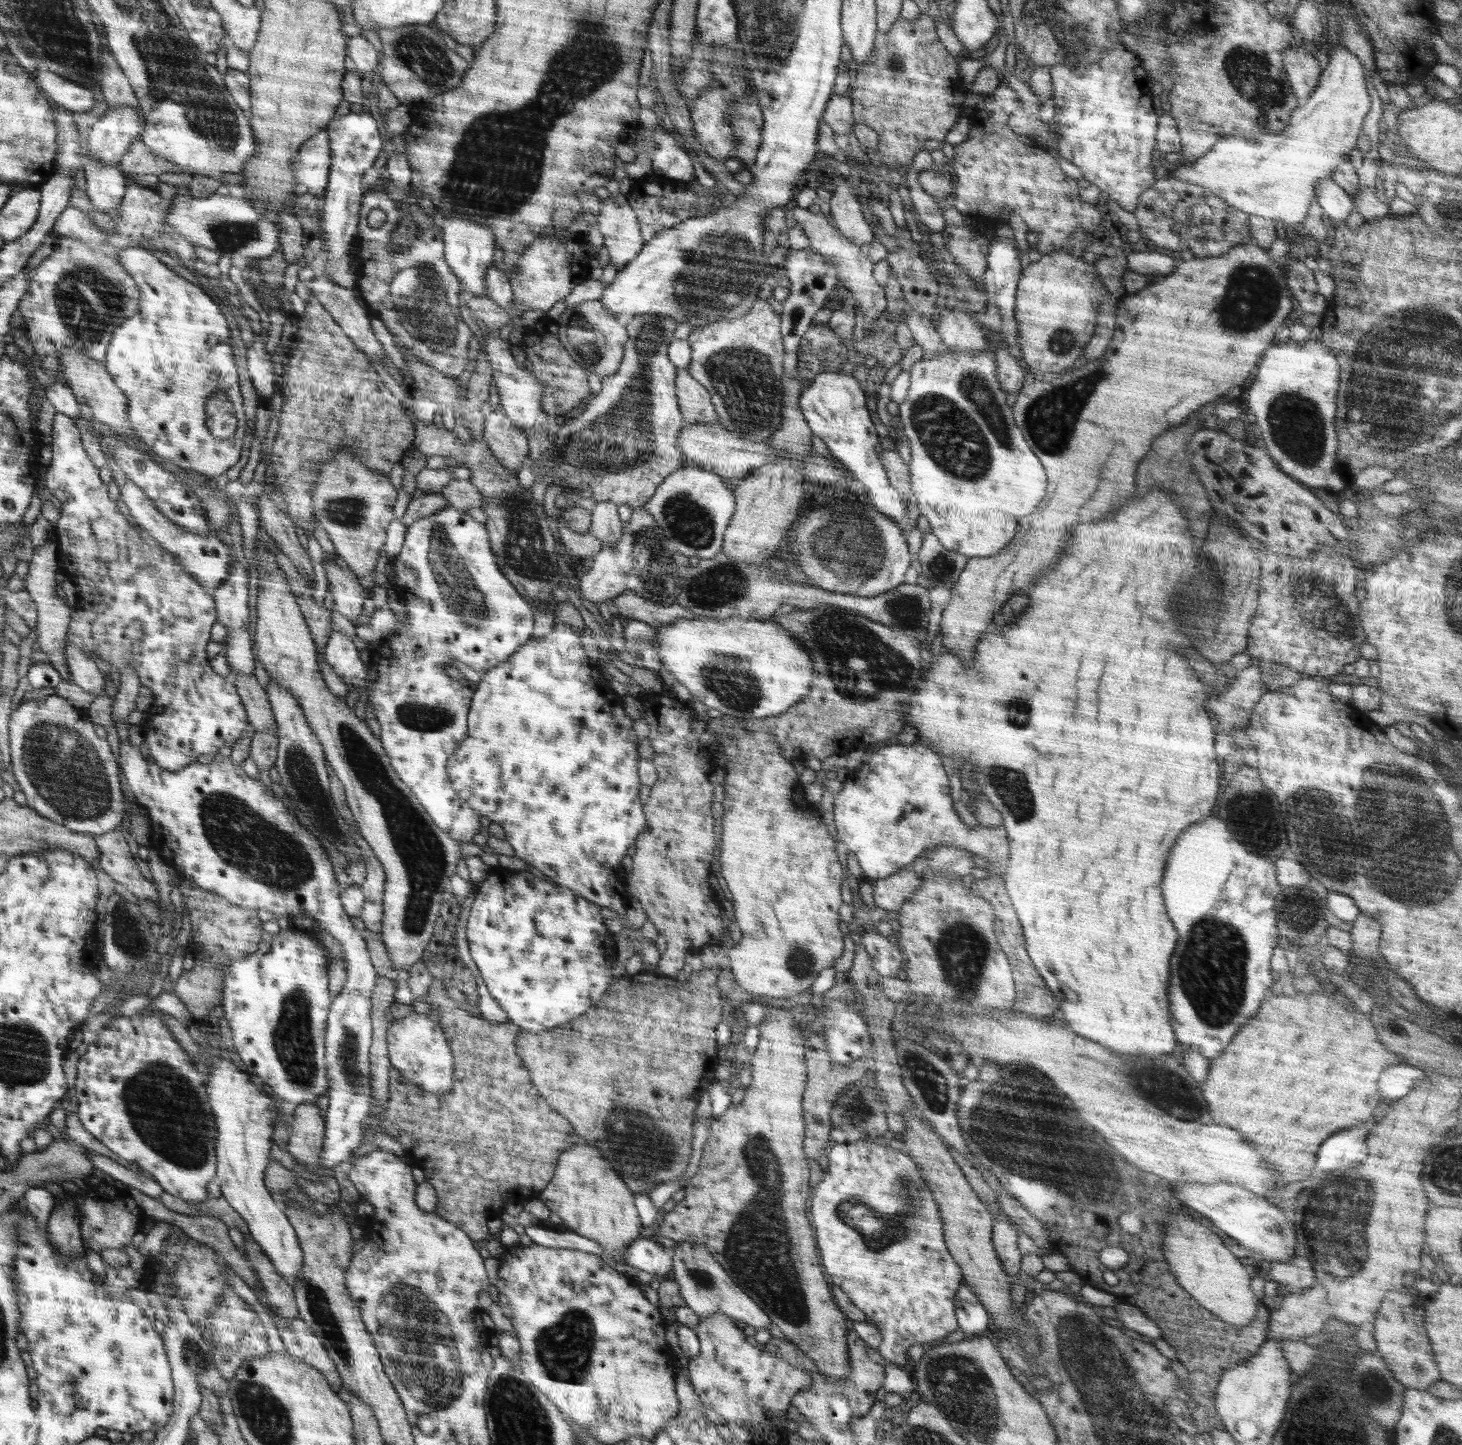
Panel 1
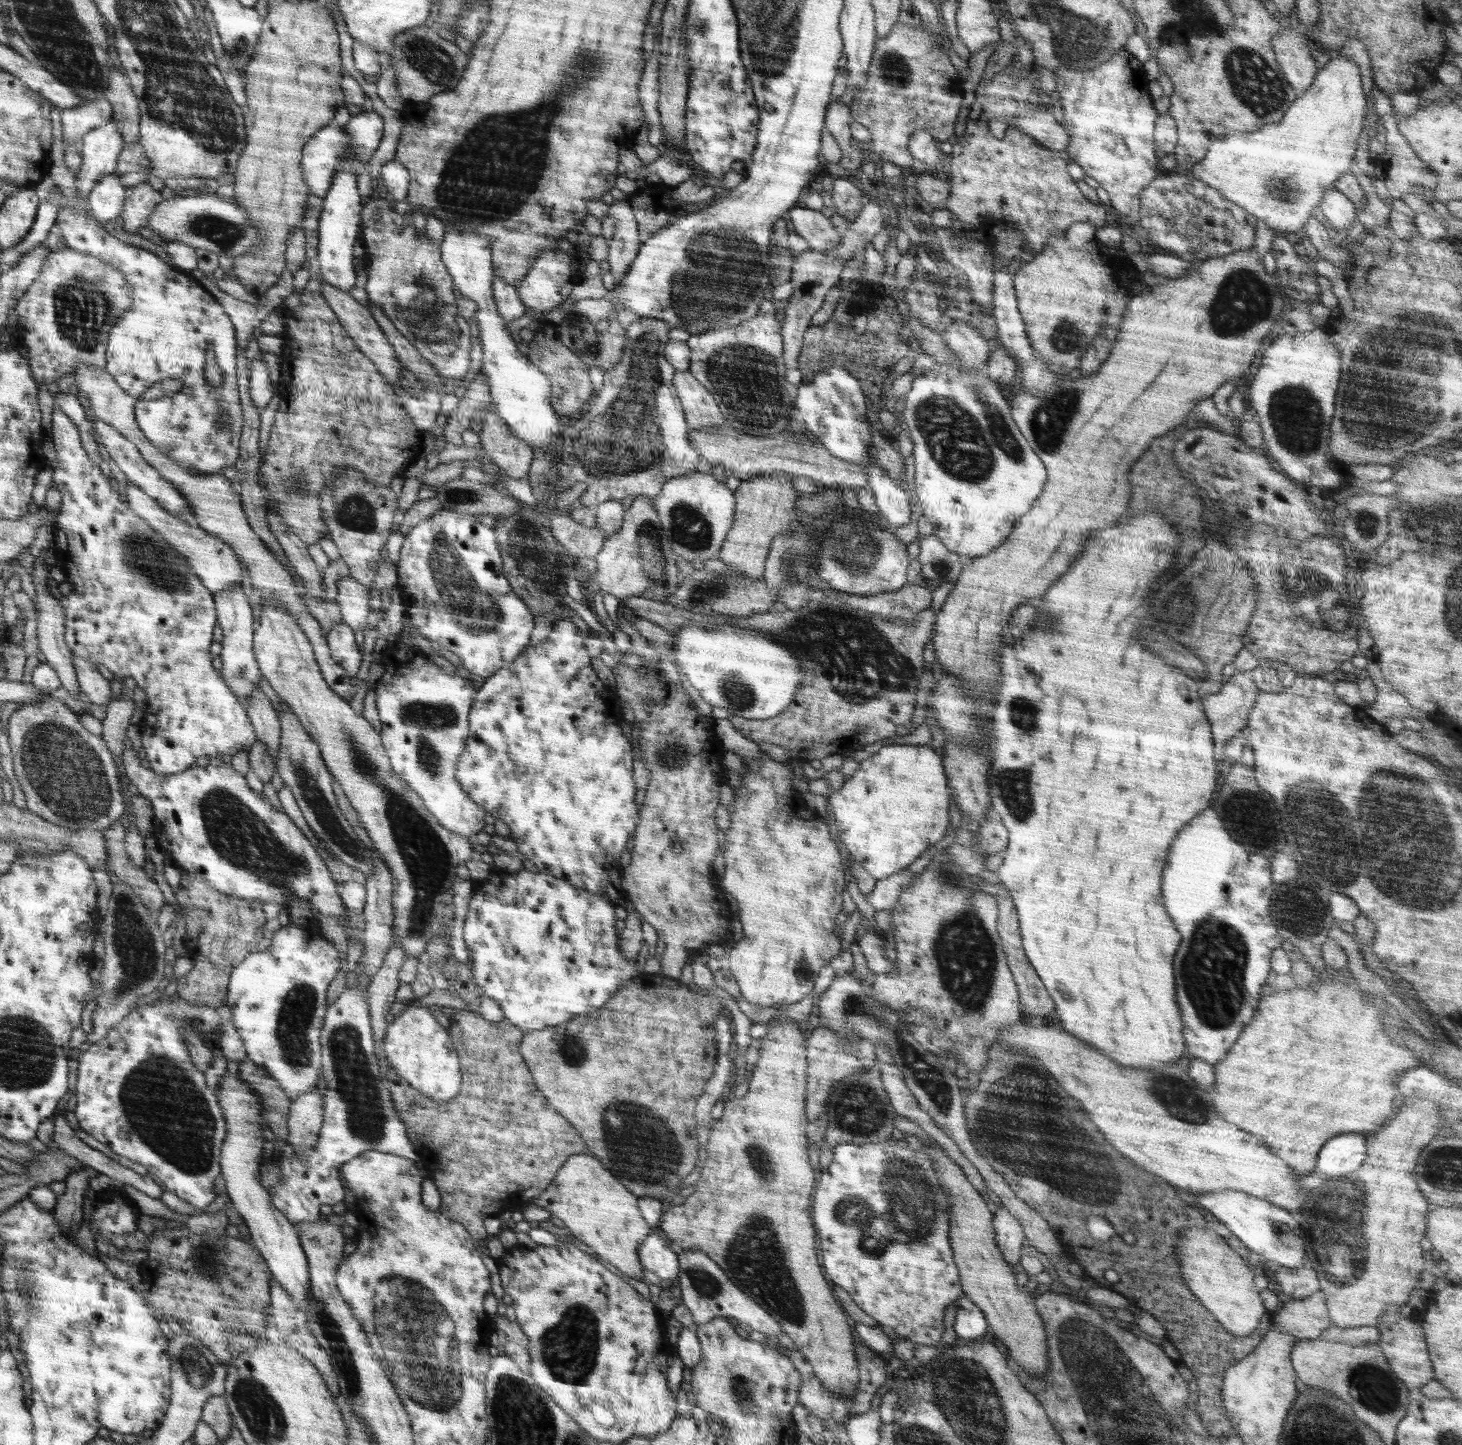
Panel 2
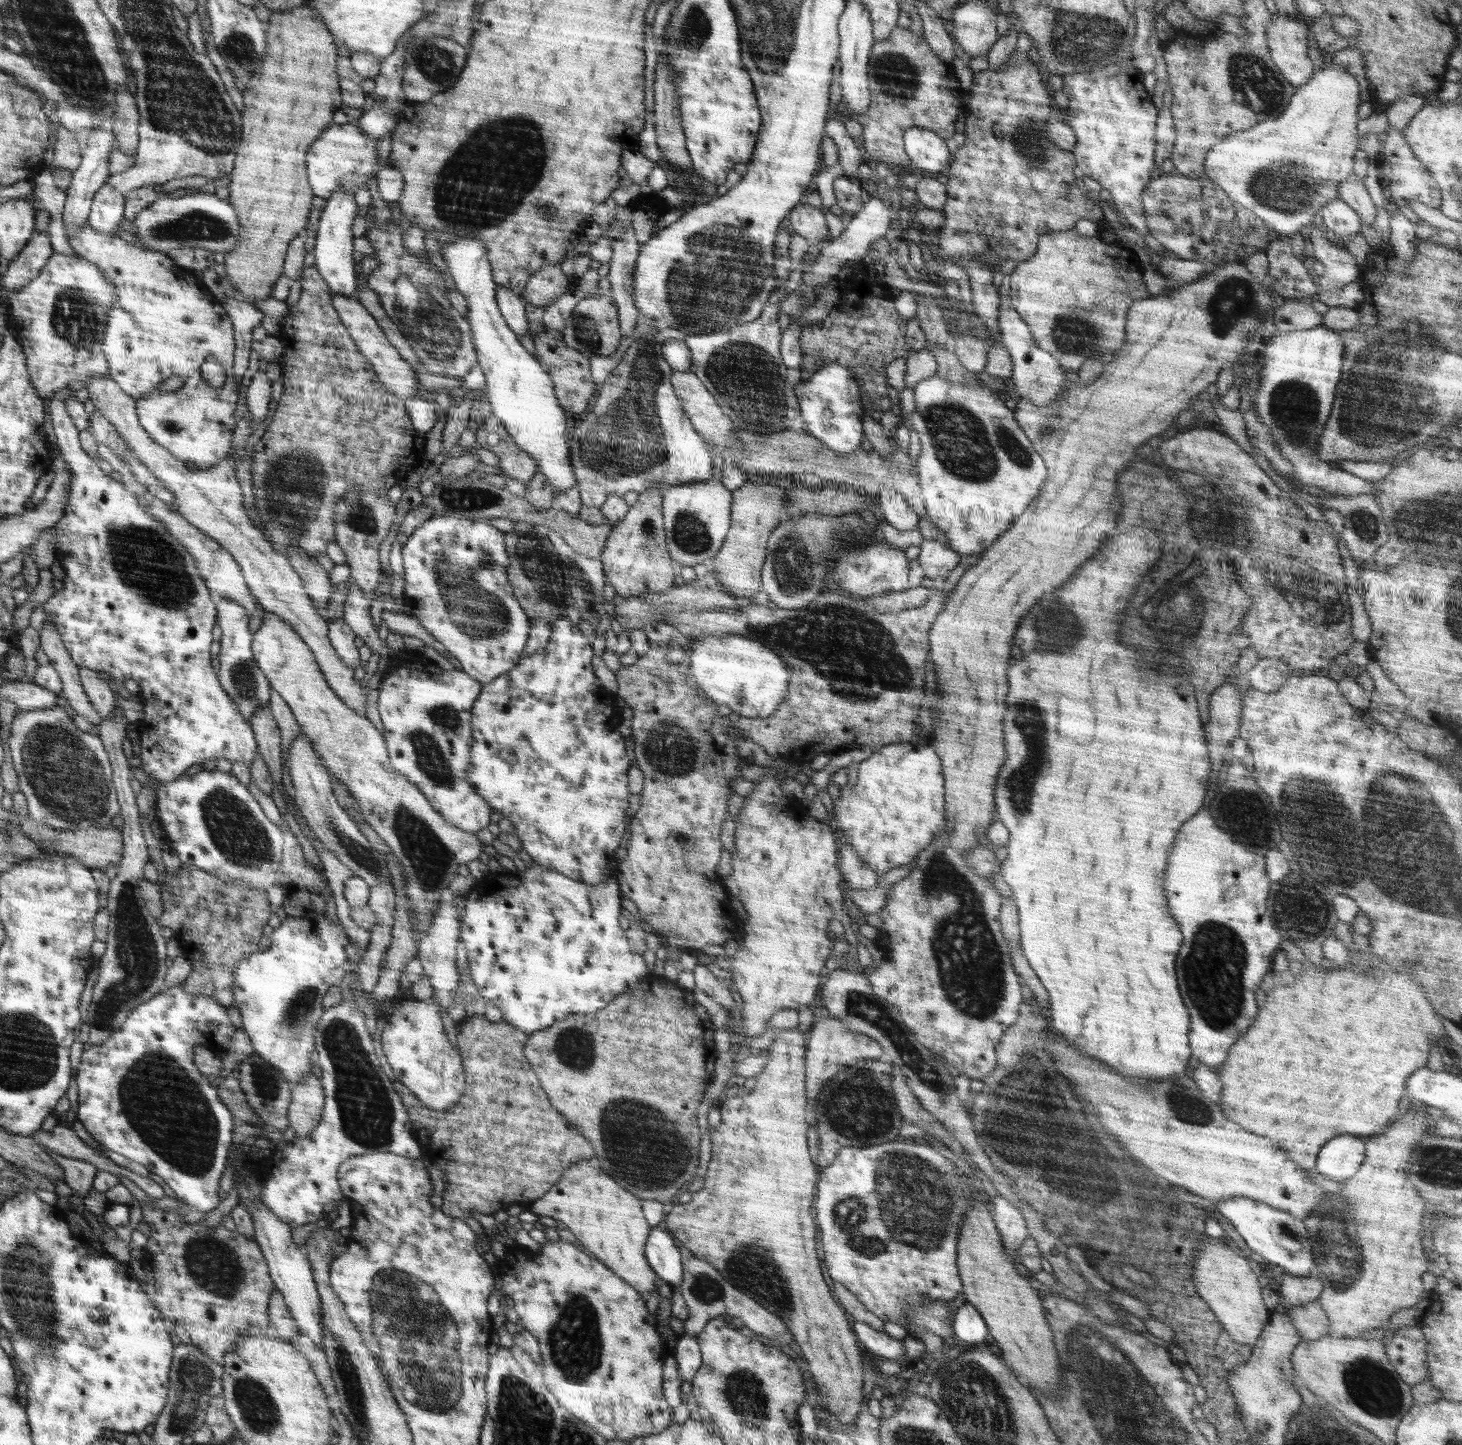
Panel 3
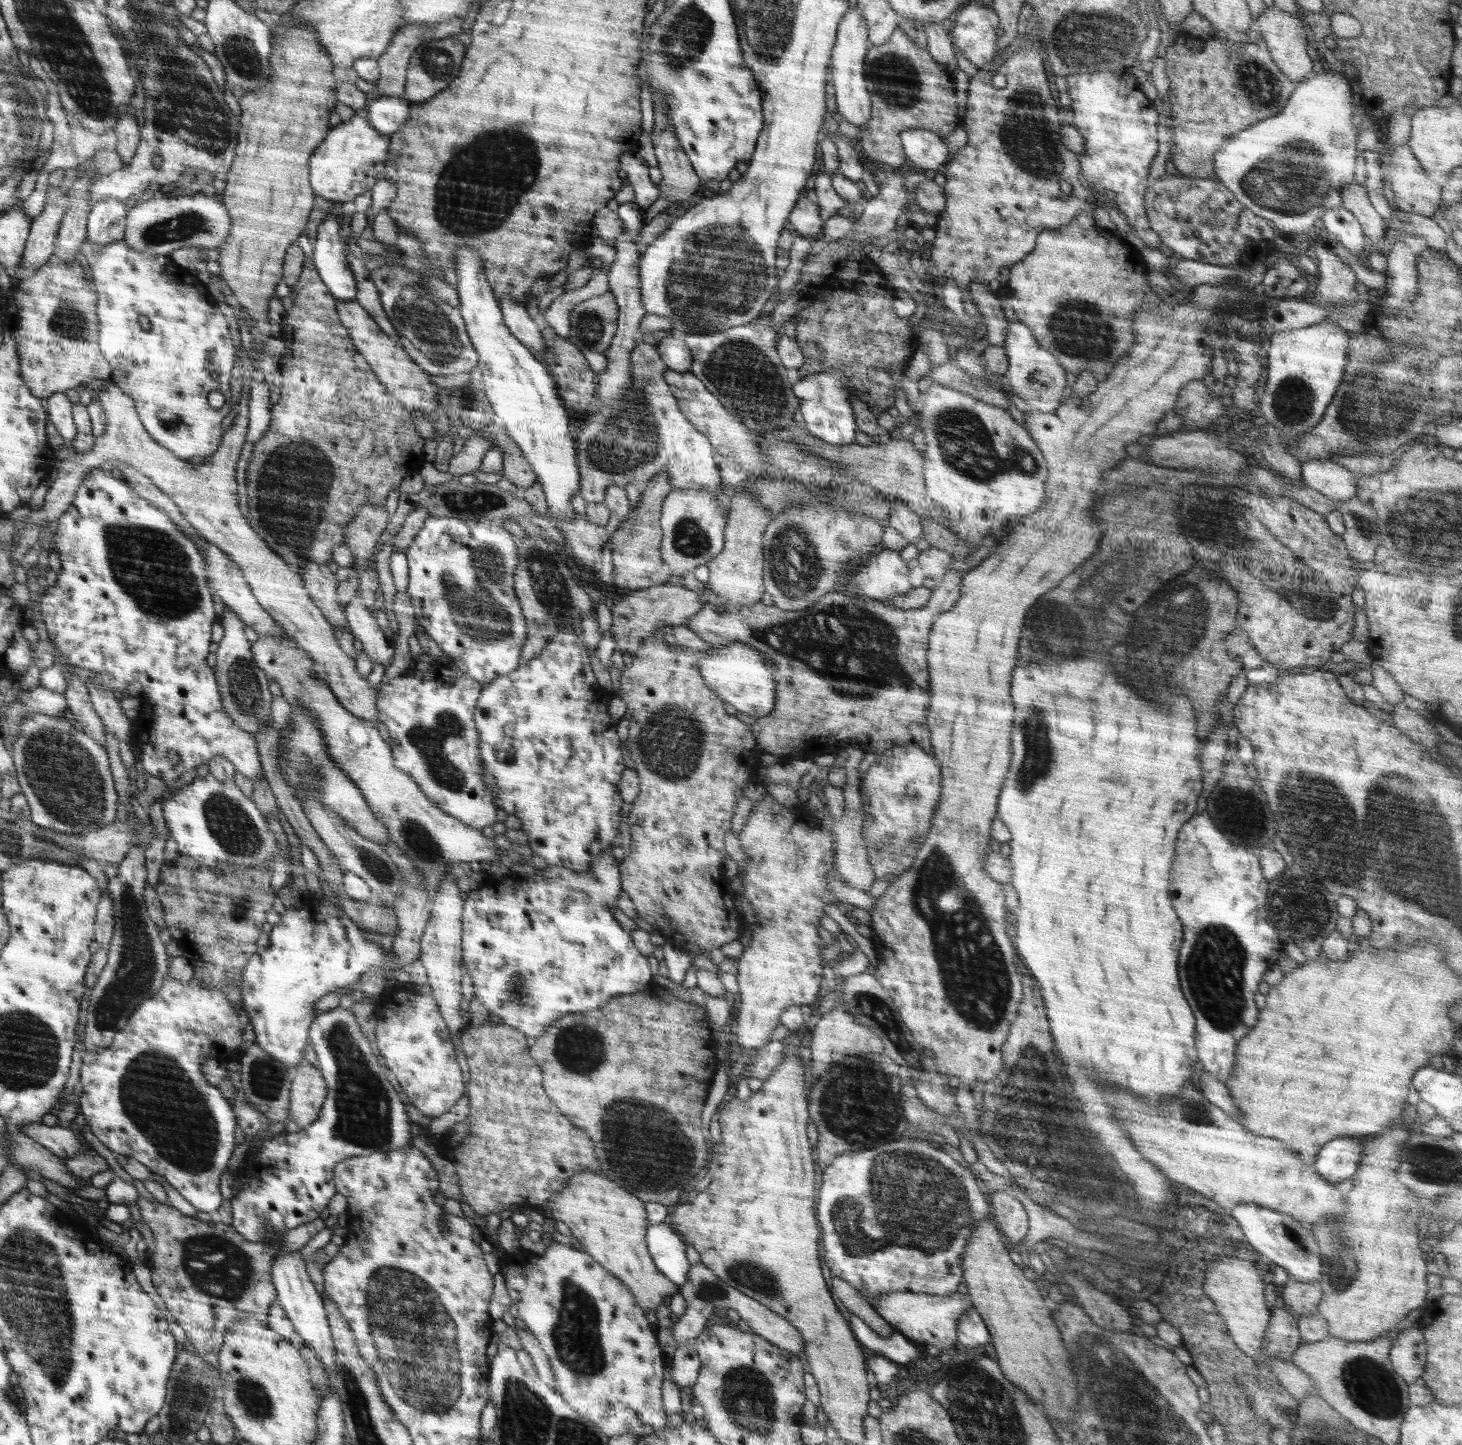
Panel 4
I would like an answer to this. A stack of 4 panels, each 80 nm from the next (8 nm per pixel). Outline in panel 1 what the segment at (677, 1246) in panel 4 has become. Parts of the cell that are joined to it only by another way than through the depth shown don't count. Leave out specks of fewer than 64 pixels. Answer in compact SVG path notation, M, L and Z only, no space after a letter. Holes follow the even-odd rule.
M639 1238L632 1243L630 1248L624 1250L624 1263L632 1268L644 1270L659 1278L670 1278L673 1269L673 1261L666 1248L654 1240L654 1238Z

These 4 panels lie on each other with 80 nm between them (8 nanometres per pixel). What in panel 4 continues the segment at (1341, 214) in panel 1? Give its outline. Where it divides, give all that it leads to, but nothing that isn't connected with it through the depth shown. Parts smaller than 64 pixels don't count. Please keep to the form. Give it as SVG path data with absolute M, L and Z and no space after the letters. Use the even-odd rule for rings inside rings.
M1343 207L1334 208L1334 210L1328 210L1321 219L1324 221L1325 231L1336 236L1346 250L1350 250L1356 258L1359 258L1367 242L1354 214Z

